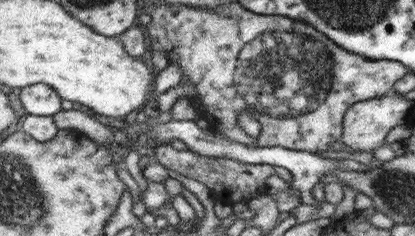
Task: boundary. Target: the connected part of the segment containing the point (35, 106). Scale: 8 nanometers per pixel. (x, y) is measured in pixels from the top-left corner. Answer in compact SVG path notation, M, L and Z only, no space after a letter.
M33 84L21 89L20 100L30 115L54 116L62 110L62 97L49 84Z

